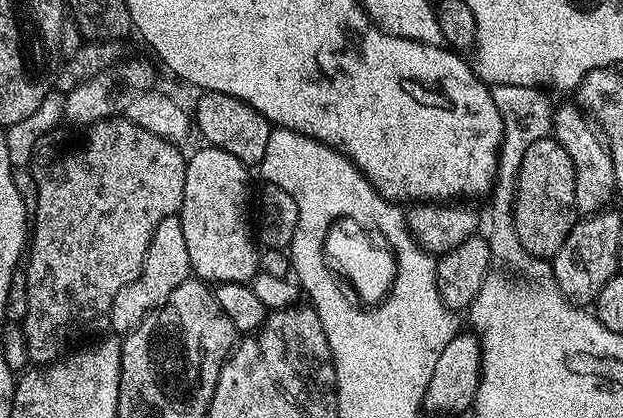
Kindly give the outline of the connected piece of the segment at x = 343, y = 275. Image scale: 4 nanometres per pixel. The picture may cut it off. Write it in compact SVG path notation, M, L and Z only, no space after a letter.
M359 210L339 214L329 220L321 242L321 258L327 274L331 276L333 284L343 292L343 298L347 298L347 302L357 302L359 298L366 300L369 305L377 304L387 298L387 290L397 292L393 273L395 266L399 266L397 246L379 226L359 224Z

